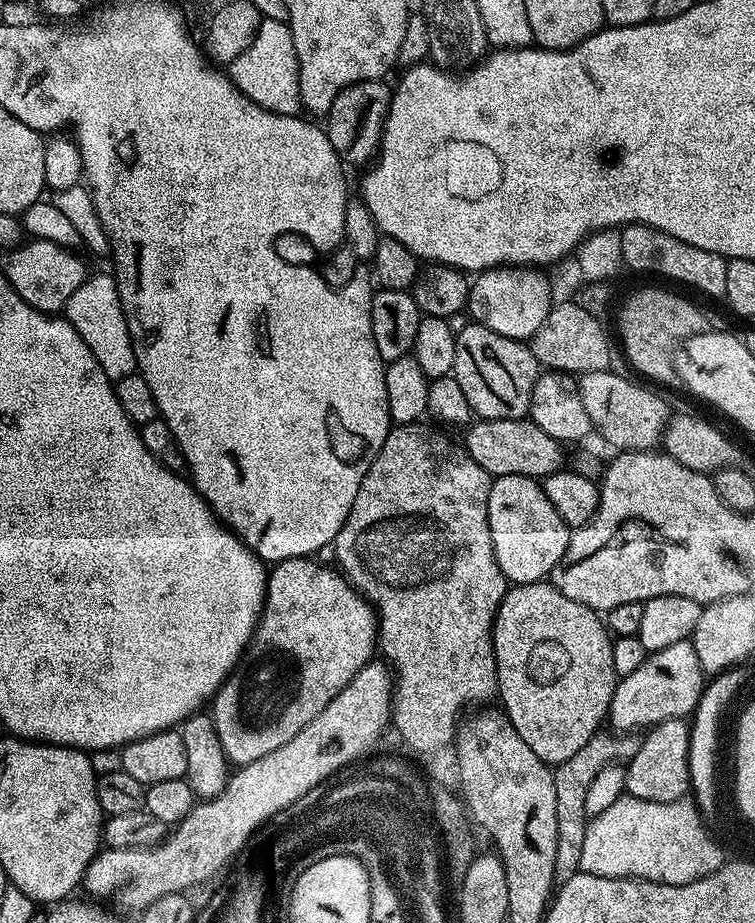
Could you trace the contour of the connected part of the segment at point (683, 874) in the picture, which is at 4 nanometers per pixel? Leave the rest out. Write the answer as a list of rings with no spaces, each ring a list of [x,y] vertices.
[[[624,794],[600,813],[589,819],[586,842],[582,842],[581,872],[595,876],[626,876],[633,880],[649,880],[659,884],[689,884],[720,869],[726,856],[721,845],[714,841],[699,809],[691,799],[674,802],[646,802]]]

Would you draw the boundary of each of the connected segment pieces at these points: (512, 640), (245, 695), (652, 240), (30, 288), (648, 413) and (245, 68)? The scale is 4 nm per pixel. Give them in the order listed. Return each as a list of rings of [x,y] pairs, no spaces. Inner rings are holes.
[[[550,582],[518,584],[509,587],[508,591],[505,592],[496,611],[496,620],[492,624],[492,649],[496,655],[498,700],[504,703],[503,715],[508,717],[514,730],[518,730],[518,738],[522,738],[522,742],[526,742],[526,746],[530,746],[530,750],[534,750],[534,754],[538,754],[538,758],[542,758],[544,764],[555,766],[574,758],[574,754],[578,754],[578,750],[582,750],[582,746],[586,746],[586,742],[590,742],[590,738],[594,738],[601,731],[600,723],[603,725],[607,721],[610,702],[614,698],[618,679],[614,670],[613,643],[613,637],[610,635],[601,613],[596,612],[590,606],[582,606],[582,602],[574,602],[574,598],[566,598],[566,594],[562,594]]]
[[[307,556],[290,558],[279,561],[275,565],[276,569],[268,572],[268,589],[264,592],[264,608],[260,612],[260,620],[256,624],[256,629],[252,631],[252,637],[248,639],[248,646],[240,656],[240,661],[236,664],[224,684],[216,691],[214,699],[210,704],[210,715],[214,726],[218,730],[218,742],[222,742],[222,750],[226,754],[229,765],[243,766],[254,762],[258,758],[266,758],[270,750],[278,750],[278,746],[286,746],[306,722],[310,722],[325,706],[334,698],[346,685],[373,659],[372,651],[375,653],[378,648],[378,621],[376,613],[371,604],[344,579],[343,575],[335,567],[323,568],[320,564],[315,564],[315,559]]]
[[[645,224],[623,225],[620,241],[625,269],[633,268],[636,272],[657,272],[668,280],[677,280],[688,288],[697,288],[708,296],[726,297],[728,260],[725,257],[714,254],[710,250],[698,250],[698,246],[690,246],[690,242],[678,242],[678,238],[662,230],[654,230]]]
[[[29,239],[3,257],[2,275],[31,308],[49,314],[60,314],[65,311],[70,296],[90,276],[83,258],[75,254],[73,249],[64,248],[61,244]]]
[[[616,370],[606,372],[581,372],[578,387],[582,406],[590,414],[593,429],[616,450],[652,450],[661,443],[662,425],[670,415],[670,409],[656,392],[619,376]]]
[[[261,19],[254,42],[234,58],[230,75],[232,85],[258,106],[283,116],[295,116],[301,111],[300,63],[294,50],[292,32],[285,21]]]

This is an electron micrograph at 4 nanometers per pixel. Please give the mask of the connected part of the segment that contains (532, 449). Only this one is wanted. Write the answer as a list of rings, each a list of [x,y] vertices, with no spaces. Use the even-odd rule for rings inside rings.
[[[477,419],[469,423],[466,430],[463,447],[468,449],[470,458],[482,466],[489,476],[495,478],[506,474],[518,474],[519,476],[531,476],[543,478],[552,472],[561,471],[566,460],[566,452],[560,448],[561,441],[550,438],[542,426],[538,426],[531,420],[482,420]]]

